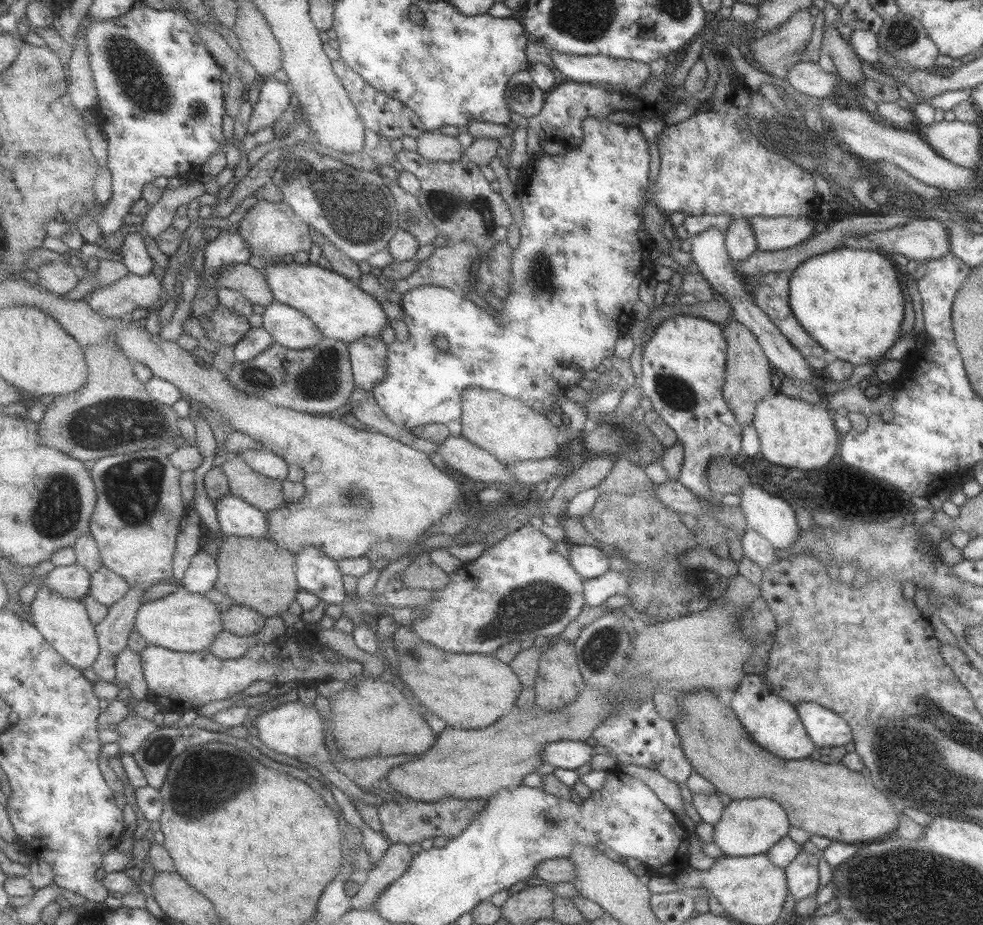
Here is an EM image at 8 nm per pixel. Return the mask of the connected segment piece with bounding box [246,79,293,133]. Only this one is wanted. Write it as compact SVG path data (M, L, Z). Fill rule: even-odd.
M264 80L260 90L259 100L253 107L246 127L247 133L257 132L266 126L273 127L281 118L281 114L289 110L293 100L290 84L283 84L279 80Z

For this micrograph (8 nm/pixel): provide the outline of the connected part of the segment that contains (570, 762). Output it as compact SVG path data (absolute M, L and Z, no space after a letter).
M573 739L548 742L540 750L542 762L567 770L575 770L586 762L590 762L593 755L592 746L587 745L585 741Z

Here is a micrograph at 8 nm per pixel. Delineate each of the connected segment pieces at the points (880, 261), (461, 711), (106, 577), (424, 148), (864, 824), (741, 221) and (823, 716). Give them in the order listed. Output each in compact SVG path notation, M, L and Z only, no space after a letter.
M839 246L806 258L789 273L788 285L789 308L795 321L823 350L833 354L837 360L854 366L876 362L900 337L899 330L904 315L903 292L889 255L852 246Z
M396 626L393 643L401 678L416 698L450 727L473 729L489 726L515 704L522 684L507 664L493 655L447 653L423 642L411 626Z
M99 568L92 574L91 596L110 608L125 598L130 588L123 576L109 568Z
M425 131L417 137L417 150L423 158L431 161L458 161L463 158L463 148L454 136L439 131Z
M709 689L674 694L680 706L680 717L673 725L681 750L690 762L692 770L711 782L717 793L729 799L768 798L781 806L791 826L801 828L809 835L825 836L830 841L870 843L897 828L898 818L903 815L902 810L889 803L880 790L875 790L868 777L845 768L841 762L825 764L809 757L785 760L767 752L750 737L733 709L723 705Z
M747 218L732 219L724 231L724 245L732 262L741 262L758 248Z
M798 702L794 709L817 749L844 746L852 740L850 726L832 710L814 702Z

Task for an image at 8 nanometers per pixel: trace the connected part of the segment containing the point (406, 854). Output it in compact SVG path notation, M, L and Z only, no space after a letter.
M393 843L386 855L368 873L368 877L354 895L353 909L373 906L378 896L394 881L401 878L414 859L407 843Z

